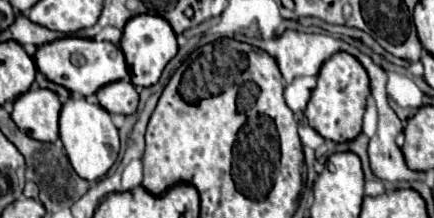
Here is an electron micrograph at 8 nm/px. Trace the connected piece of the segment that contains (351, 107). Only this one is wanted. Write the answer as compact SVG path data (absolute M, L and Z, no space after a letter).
M335 53L329 61L325 61L325 65L317 75L317 87L311 93L309 105L305 109L305 117L309 125L325 141L345 143L361 133L367 97L369 97L369 77L361 67L361 63L347 53Z

